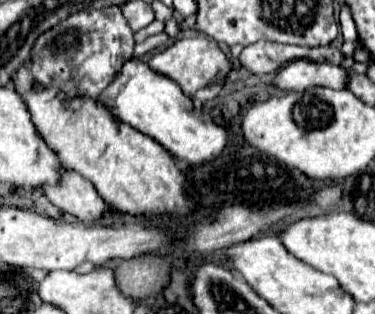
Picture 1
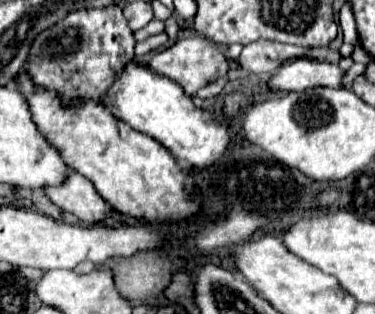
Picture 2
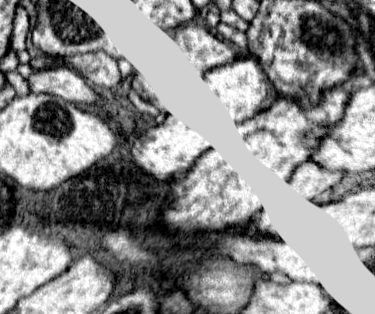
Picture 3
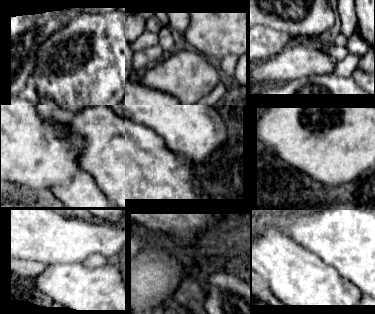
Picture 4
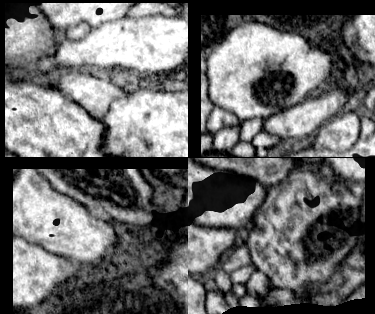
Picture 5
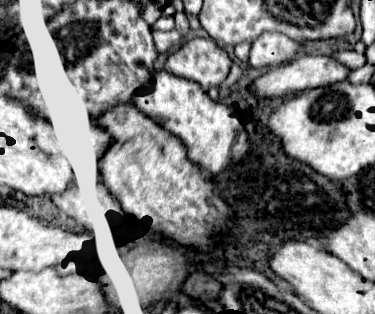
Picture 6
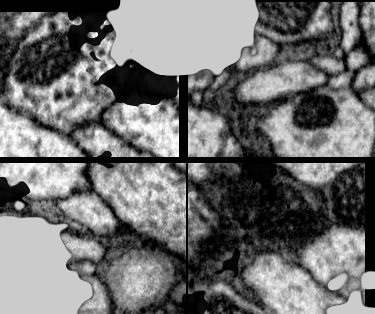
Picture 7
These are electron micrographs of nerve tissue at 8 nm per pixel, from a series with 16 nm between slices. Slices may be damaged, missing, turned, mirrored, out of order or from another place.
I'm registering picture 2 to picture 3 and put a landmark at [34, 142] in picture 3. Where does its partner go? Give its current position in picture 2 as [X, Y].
[333, 134]

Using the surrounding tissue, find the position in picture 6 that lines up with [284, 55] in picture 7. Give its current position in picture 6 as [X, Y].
[301, 50]

